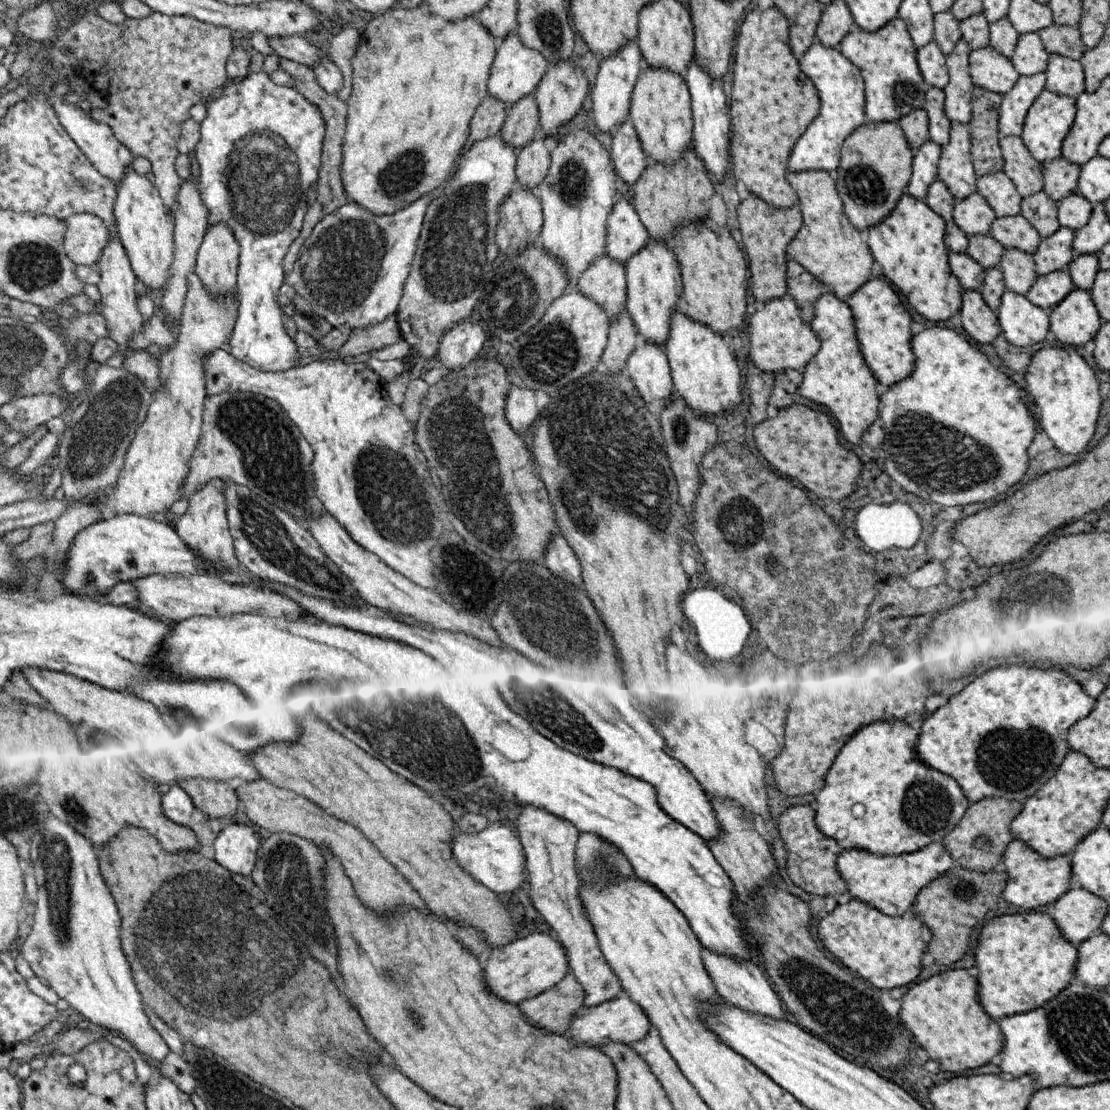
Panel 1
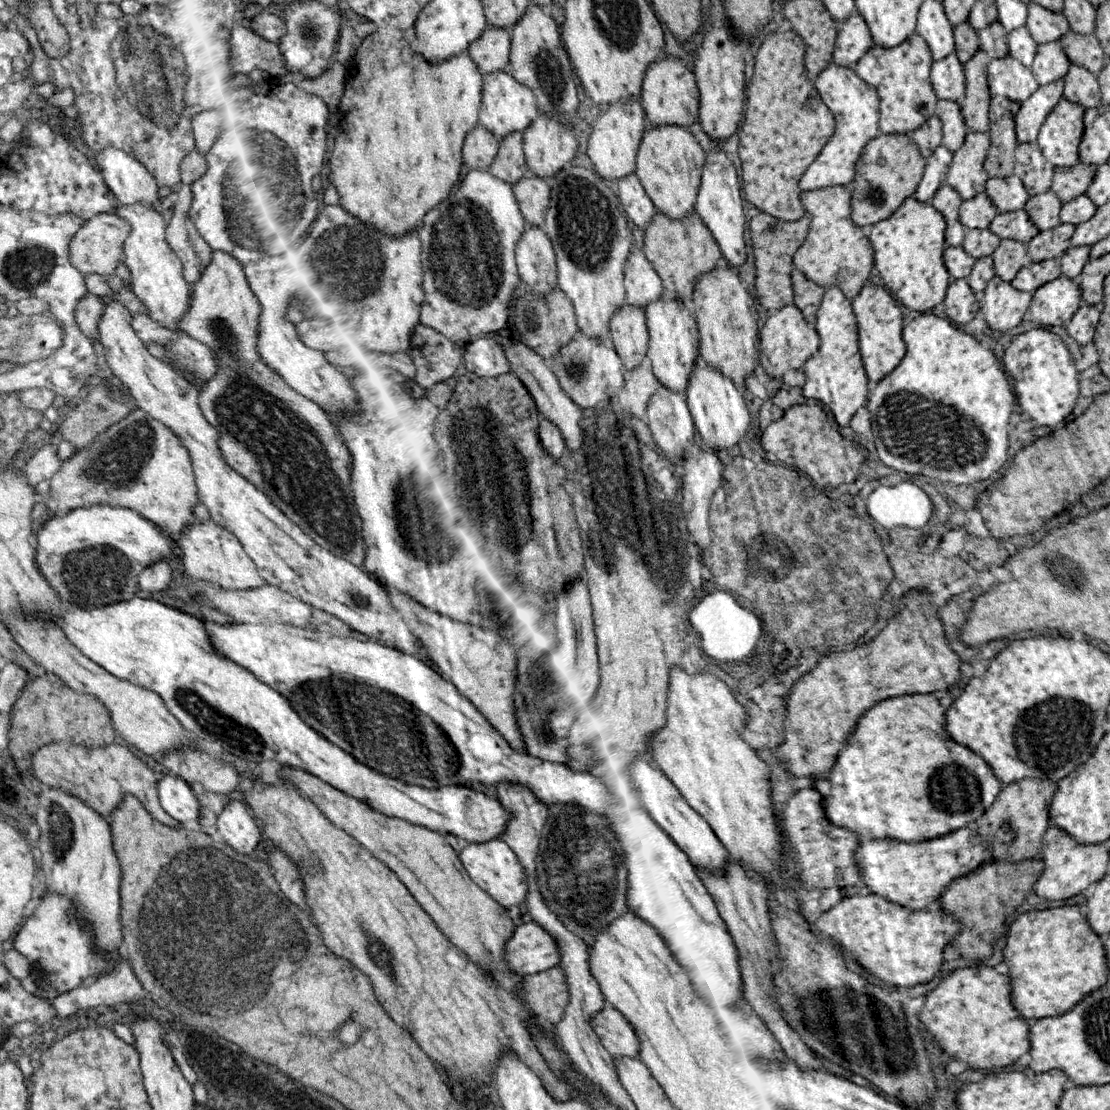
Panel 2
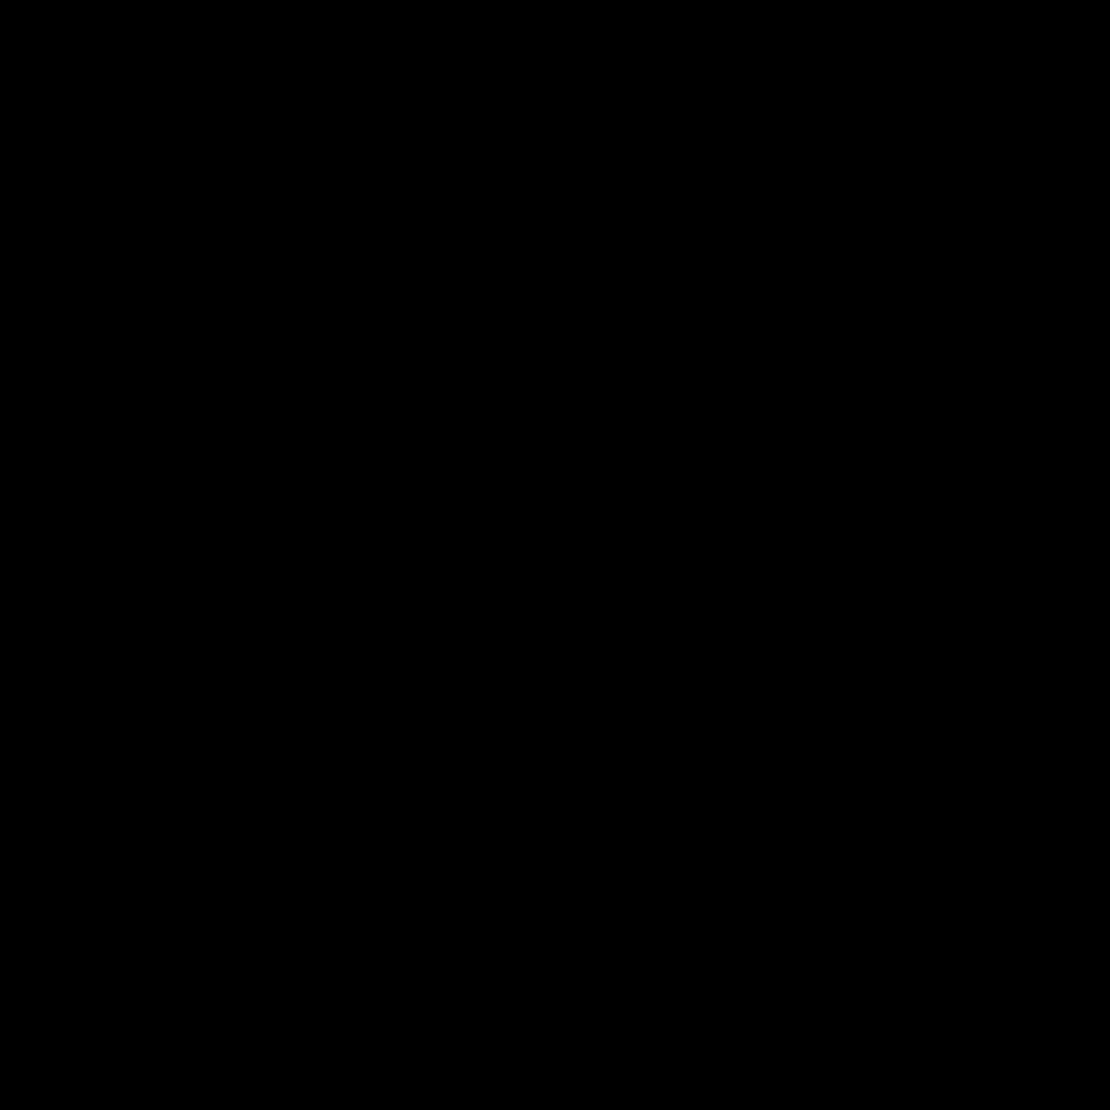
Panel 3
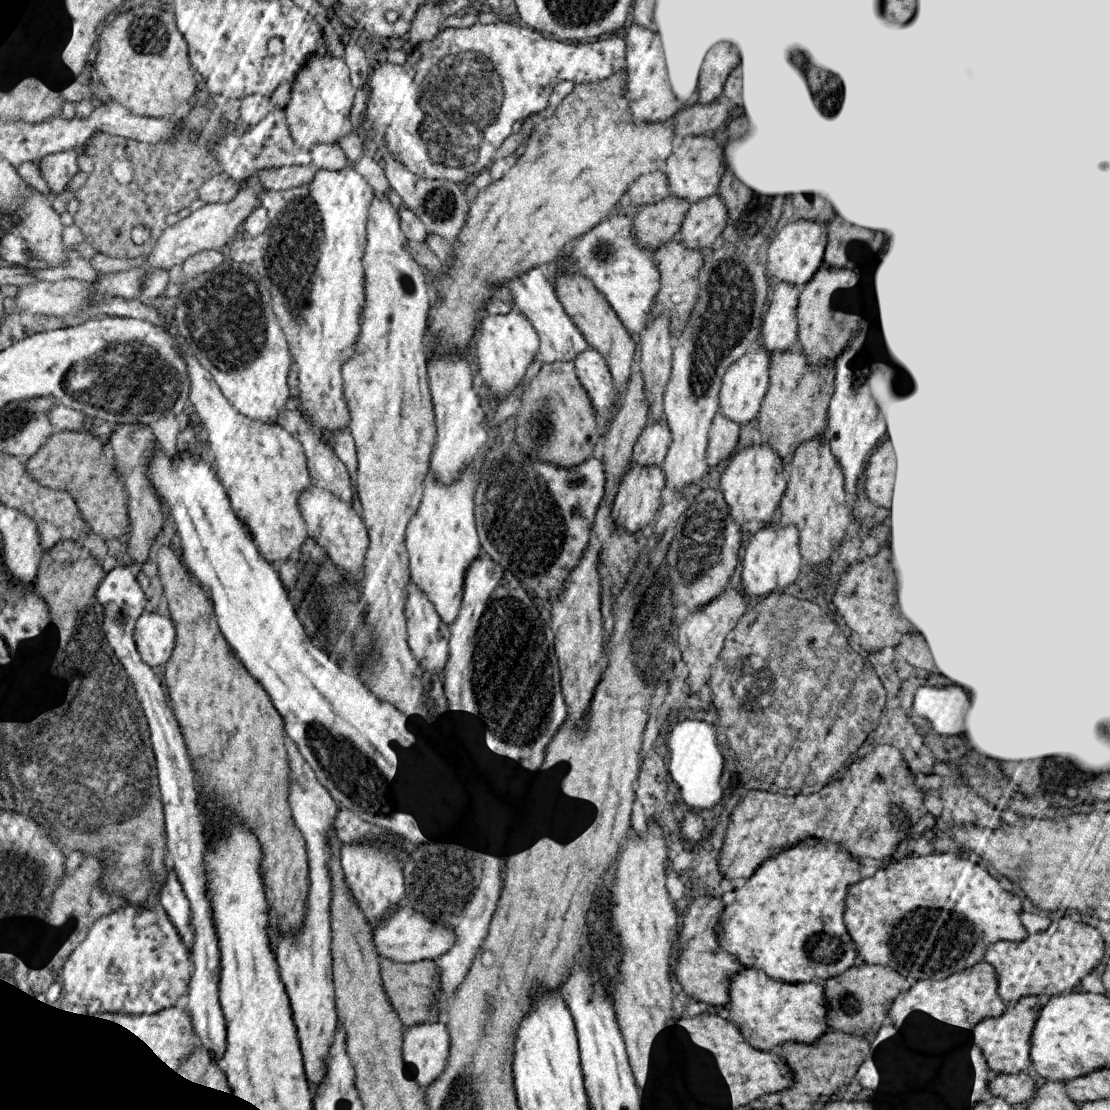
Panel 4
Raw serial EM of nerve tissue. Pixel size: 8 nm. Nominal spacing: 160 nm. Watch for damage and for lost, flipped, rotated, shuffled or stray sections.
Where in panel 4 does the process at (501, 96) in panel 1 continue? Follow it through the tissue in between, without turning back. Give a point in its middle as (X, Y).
(695, 171)

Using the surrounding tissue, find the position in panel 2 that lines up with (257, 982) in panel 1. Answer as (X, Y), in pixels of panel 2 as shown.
(254, 964)

